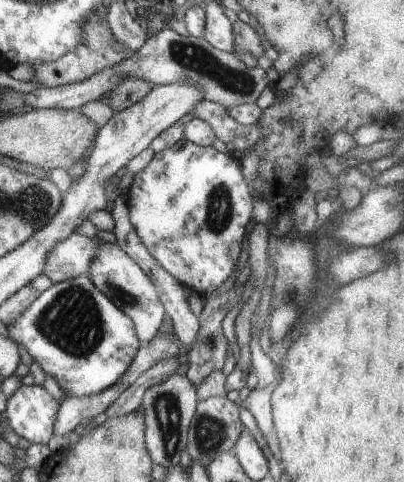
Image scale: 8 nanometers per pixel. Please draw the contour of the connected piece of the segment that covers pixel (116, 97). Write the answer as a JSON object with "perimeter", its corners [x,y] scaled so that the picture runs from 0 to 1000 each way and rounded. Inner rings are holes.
{"perimeter":[[[312,160],[292,180],[257,193],[250,205],[262,218],[277,216],[287,232],[297,232],[349,210],[381,180],[371,168],[337,164],[337,160]]]}

